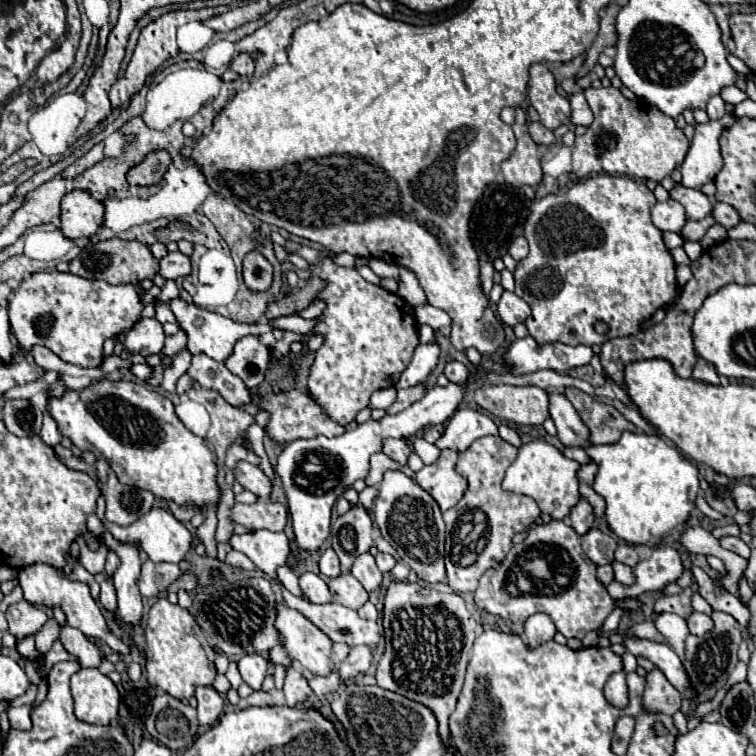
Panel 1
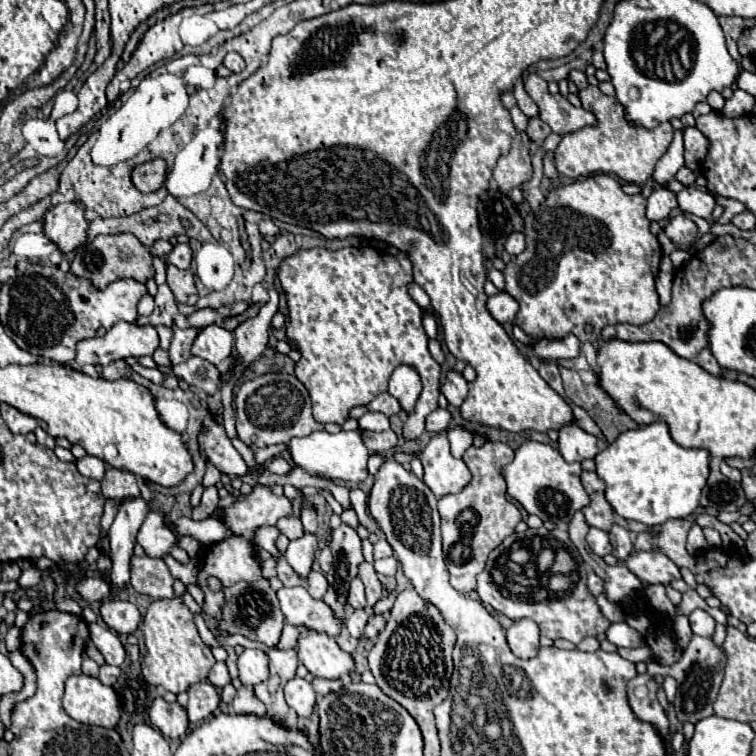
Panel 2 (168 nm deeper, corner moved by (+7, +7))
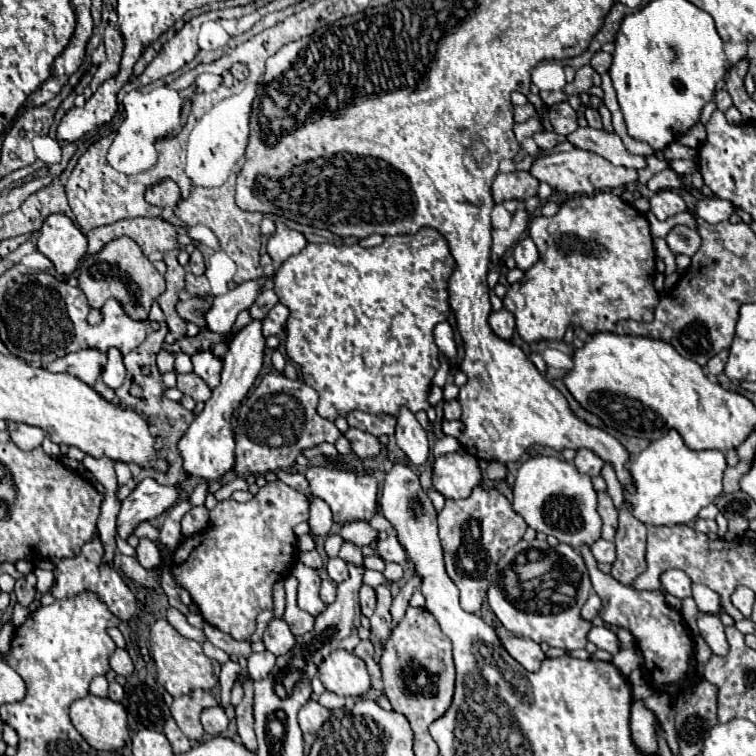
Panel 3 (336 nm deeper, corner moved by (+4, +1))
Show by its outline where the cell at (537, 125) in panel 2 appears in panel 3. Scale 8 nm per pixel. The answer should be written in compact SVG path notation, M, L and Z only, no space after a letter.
M537 131L537 133L533 135L533 141L535 141L541 149L551 149L551 147L555 147L559 141L563 141L563 137L557 135L555 131Z

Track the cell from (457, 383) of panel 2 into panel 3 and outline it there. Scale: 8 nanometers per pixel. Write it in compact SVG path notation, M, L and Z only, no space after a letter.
M453 399L453 401L445 403L443 417L445 419L459 419L461 417L461 403L459 403L459 399Z

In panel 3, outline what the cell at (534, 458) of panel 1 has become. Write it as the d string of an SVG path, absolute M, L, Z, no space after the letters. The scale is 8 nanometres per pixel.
M531 457L527 459L515 477L513 485L513 509L527 521L535 531L543 531L545 535L555 535L561 543L571 547L579 547L583 543L591 545L601 537L601 517L597 513L597 493L591 485L591 477L579 473L571 463L557 457Z

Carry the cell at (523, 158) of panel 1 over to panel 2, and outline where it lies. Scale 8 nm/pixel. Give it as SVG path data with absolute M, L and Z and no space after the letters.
M516 133L510 153L498 159L494 167L494 181L498 183L500 191L510 191L514 187L520 187L532 177L528 145L530 145L528 135Z

